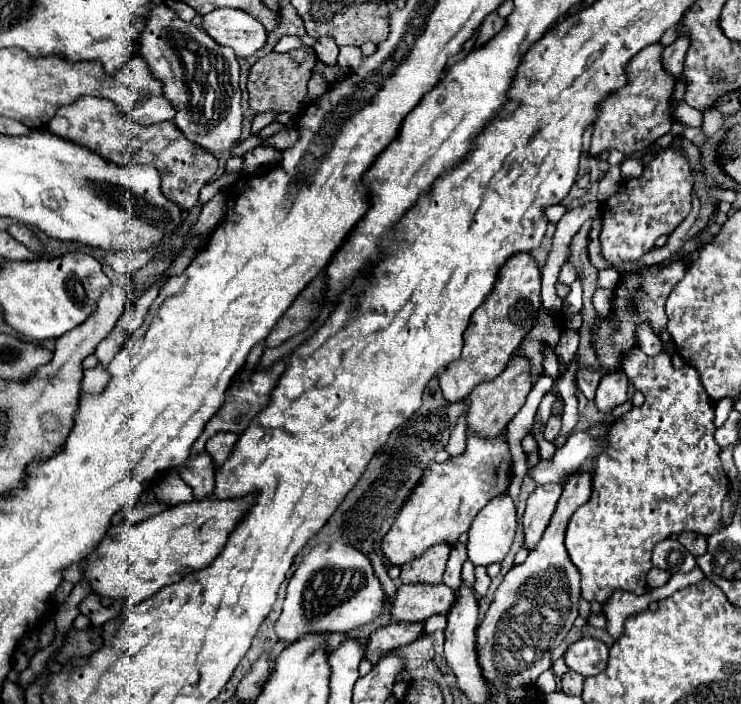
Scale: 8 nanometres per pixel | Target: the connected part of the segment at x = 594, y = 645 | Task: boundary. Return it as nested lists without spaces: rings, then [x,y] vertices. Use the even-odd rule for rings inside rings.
[[[582,637],[564,653],[564,661],[568,669],[582,673],[582,677],[598,675],[606,669],[608,663],[608,647],[600,639]]]

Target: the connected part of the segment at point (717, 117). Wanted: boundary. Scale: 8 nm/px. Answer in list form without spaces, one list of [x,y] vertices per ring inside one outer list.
[[[714,107],[712,109],[706,109],[702,113],[702,131],[706,135],[714,135],[722,127],[722,119],[724,119],[724,115],[718,113]]]

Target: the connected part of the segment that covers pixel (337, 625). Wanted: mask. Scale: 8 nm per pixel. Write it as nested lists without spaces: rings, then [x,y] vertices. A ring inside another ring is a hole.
[[[320,543],[288,581],[284,611],[276,621],[280,641],[294,643],[304,633],[348,633],[382,613],[384,591],[364,553],[344,543]]]

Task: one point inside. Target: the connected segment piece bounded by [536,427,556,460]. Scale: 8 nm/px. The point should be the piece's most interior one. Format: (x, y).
(547, 449)

